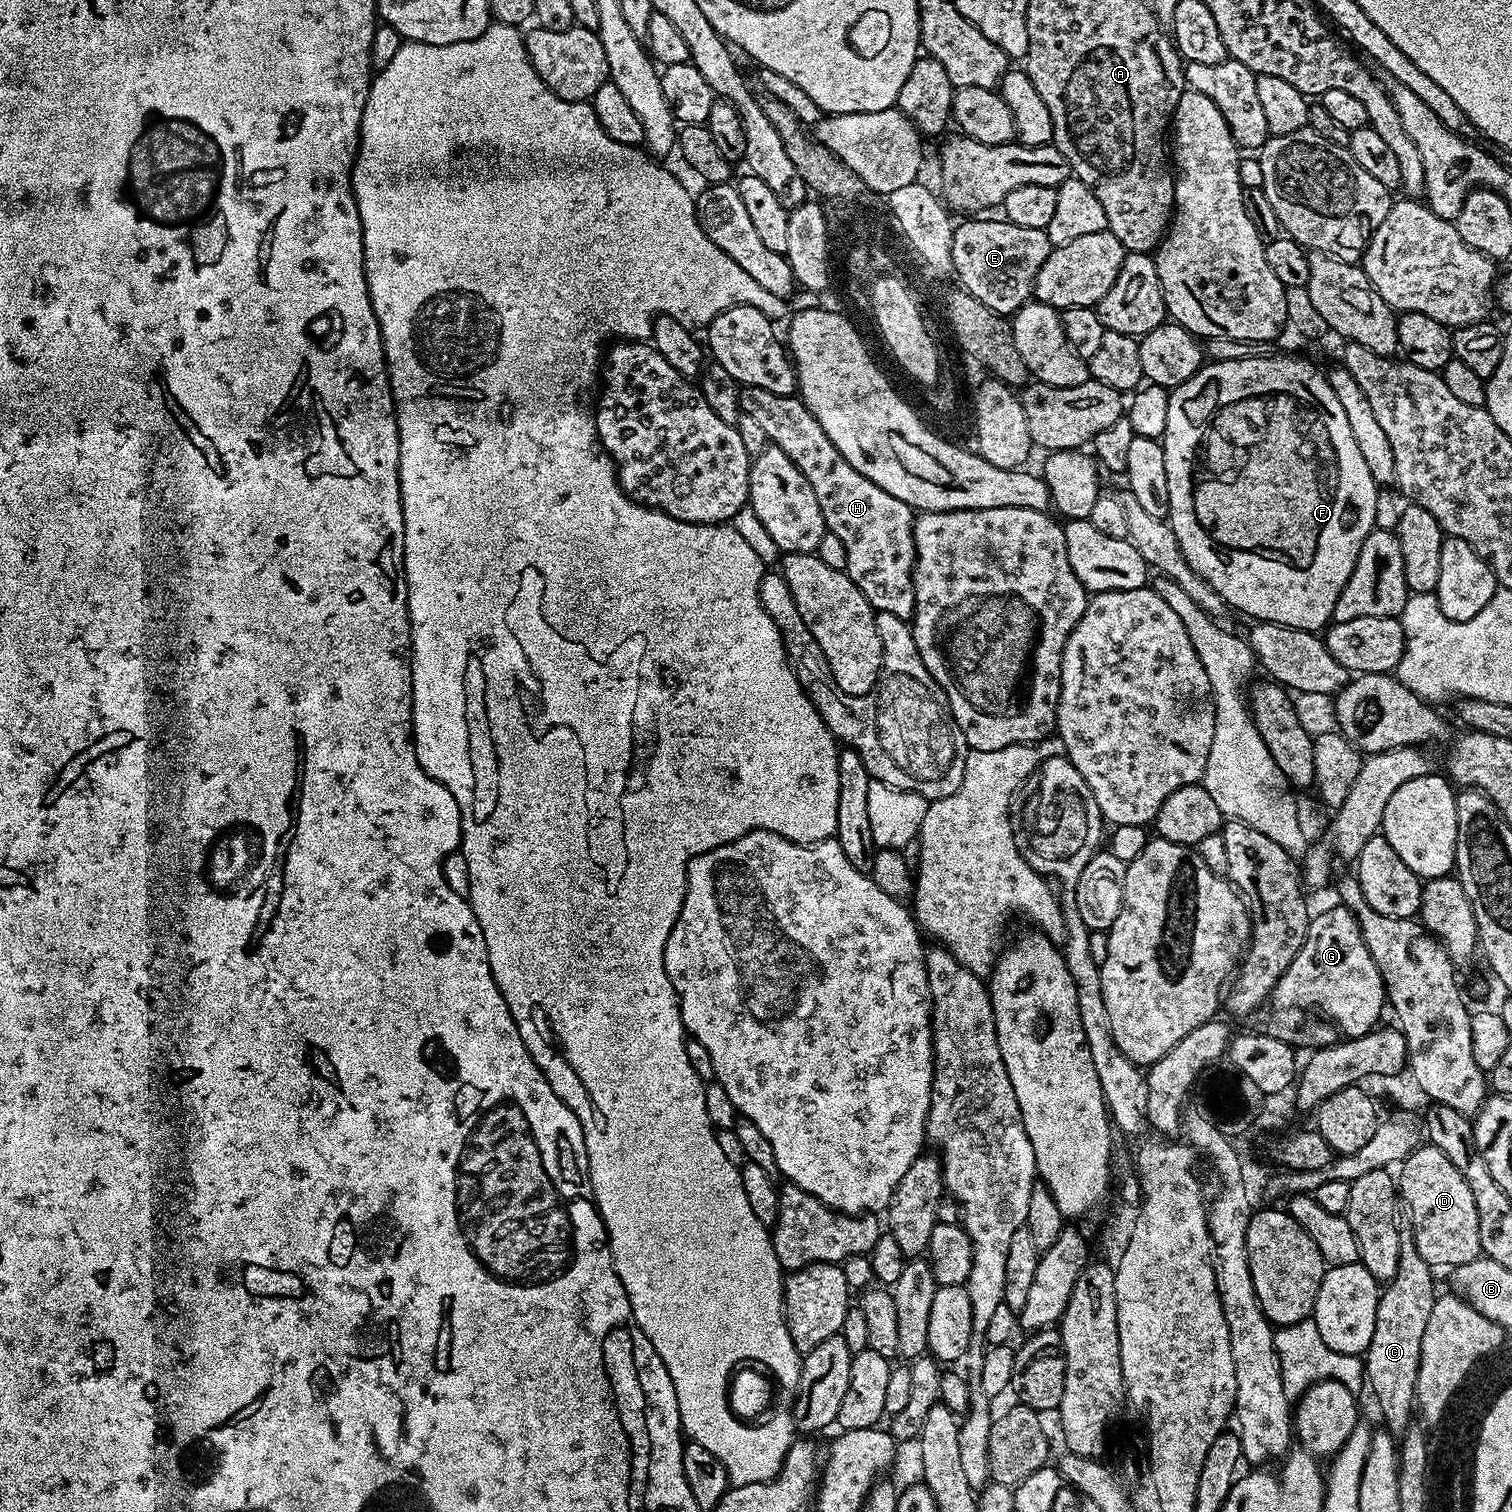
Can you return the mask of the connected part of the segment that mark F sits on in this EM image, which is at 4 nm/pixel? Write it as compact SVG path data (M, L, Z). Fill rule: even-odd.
M1288 354L1277 355L1208 362L1184 384L1171 389L1166 410L1166 430L1162 437L1166 482L1170 482L1167 519L1178 538L1178 546L1186 562L1222 597L1229 609L1237 608L1253 616L1251 619L1256 622L1285 624L1291 628L1301 628L1303 632L1319 633L1332 620L1332 611L1354 570L1354 562L1358 558L1358 550L1362 550L1366 534L1376 527L1378 485L1370 474L1370 466L1366 466L1362 453L1358 451L1354 434L1350 434L1346 410L1342 410L1334 390L1330 390L1327 375L1304 360L1291 360L1293 357Z

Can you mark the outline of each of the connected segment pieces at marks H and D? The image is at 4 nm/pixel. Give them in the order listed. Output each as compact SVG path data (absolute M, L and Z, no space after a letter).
M741 387L740 410L743 415L755 418L768 441L782 449L786 458L806 474L806 482L810 482L810 490L814 490L814 498L818 498L825 529L838 534L842 546L846 546L846 571L854 586L862 590L876 612L911 621L914 610L912 567L916 561L913 508L886 494L882 486L874 486L870 478L858 474L858 470L838 454L838 446L826 438L826 432L818 426L799 395L783 396L761 388Z
M1425 1143L1413 1149L1398 1170L1398 1192L1403 1203L1404 1200L1408 1203L1407 1215L1412 1221L1418 1254L1422 1254L1428 1264L1441 1264L1445 1270L1481 1259L1478 1206L1474 1206L1474 1194L1470 1186L1466 1186L1462 1174L1458 1174L1454 1162L1450 1162L1442 1150Z

